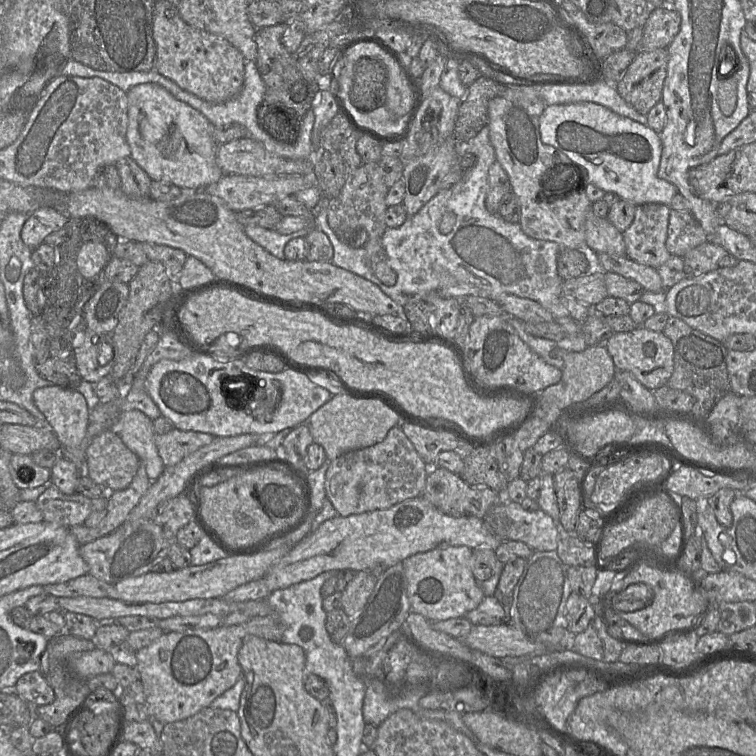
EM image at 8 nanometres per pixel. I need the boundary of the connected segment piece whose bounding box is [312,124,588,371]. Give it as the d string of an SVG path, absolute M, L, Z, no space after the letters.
M488 124L468 142L470 152L477 160L470 171L465 171L463 179L450 189L440 190L400 227L388 227L384 232L382 245L388 265L397 275L395 285L383 284L365 264L364 247L354 248L349 243L340 241L334 234L327 219L330 199L325 198L323 194L320 212L313 216L312 225L326 234L332 244L331 264L369 280L400 306L404 307L412 297L425 299L429 293L456 299L481 296L493 300L502 293L508 293L538 302L566 330L565 338L553 341L535 337L525 330L524 321L506 311L499 318L506 321L520 339L547 364L563 371L564 360L550 355L555 347L573 352L582 352L588 347L582 332L582 323L576 322L561 303L563 280L557 272L557 257L563 247L556 242L530 238L522 231L519 223L508 223L498 214L488 212L485 205L488 171L496 161Z

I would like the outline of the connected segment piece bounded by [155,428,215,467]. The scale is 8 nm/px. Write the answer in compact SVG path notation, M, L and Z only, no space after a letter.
M176 428L155 436L155 444L165 467L174 466L191 453L210 444L215 436Z

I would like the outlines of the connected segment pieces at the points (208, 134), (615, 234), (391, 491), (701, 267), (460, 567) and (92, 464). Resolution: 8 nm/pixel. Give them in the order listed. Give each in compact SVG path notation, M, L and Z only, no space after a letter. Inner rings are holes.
M145 83L126 92L128 98L128 127L126 140L132 159L153 181L172 183L182 189L204 189L224 175L216 163L218 144L213 138L215 126L198 110L177 100L165 88Z
M592 208L586 217L586 244L591 254L626 256L623 235L607 218L597 216Z
M401 426L393 427L386 438L367 448L349 451L331 461L326 472L326 496L340 516L383 510L422 496L427 464L420 457Z
M710 239L689 250L682 256L682 259L687 278L703 275L723 267L733 267L739 262L719 243Z
M441 546L405 559L402 563L411 610L434 622L464 617L476 609L485 595L472 571L472 553L467 546Z
M105 430L86 449L86 474L103 487L104 497L127 488L139 468L139 458L122 442L115 430Z

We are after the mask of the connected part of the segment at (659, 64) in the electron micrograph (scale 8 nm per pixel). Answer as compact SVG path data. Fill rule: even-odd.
M668 48L640 51L616 85L620 96L644 116L661 102L668 59Z

